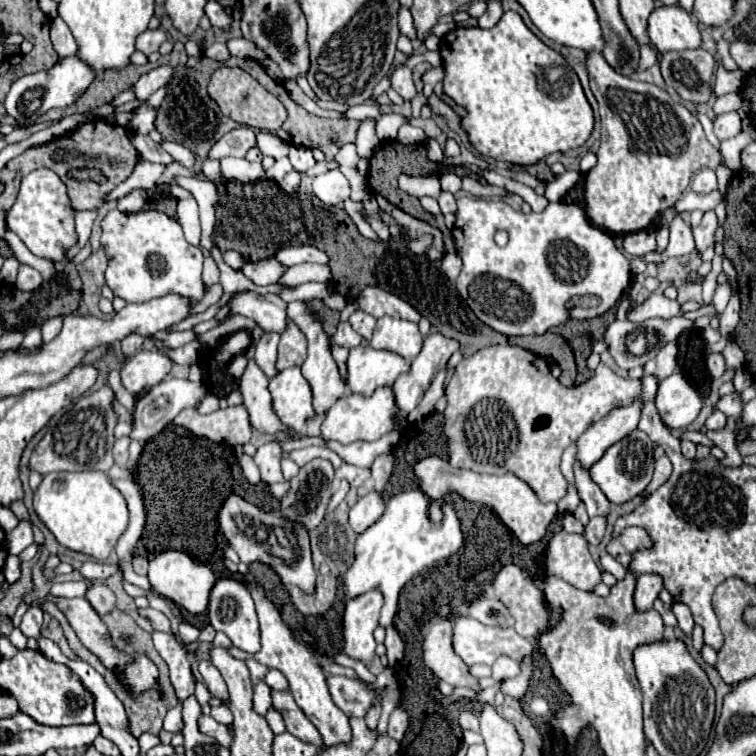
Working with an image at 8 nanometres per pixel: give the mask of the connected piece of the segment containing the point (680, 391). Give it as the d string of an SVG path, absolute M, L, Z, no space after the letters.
M676 370L668 380L660 382L656 408L668 428L686 428L696 420L702 408L702 394L680 370Z

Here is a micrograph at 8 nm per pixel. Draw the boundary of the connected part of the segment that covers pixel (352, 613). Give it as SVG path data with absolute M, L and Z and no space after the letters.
M366 592L354 600L348 600L342 616L342 652L354 660L364 662L366 666L370 666L376 656L376 640L372 632L378 626L380 608L380 592Z

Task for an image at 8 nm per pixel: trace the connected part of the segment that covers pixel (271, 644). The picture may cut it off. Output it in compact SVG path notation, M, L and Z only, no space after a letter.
M246 572L246 588L252 594L252 600L256 604L256 614L260 618L260 634L262 634L262 648L260 652L248 656L246 652L240 652L238 648L230 648L230 652L236 658L242 660L256 660L260 664L264 664L266 668L278 668L280 672L284 672L284 676L290 682L290 692L296 700L296 704L302 708L302 712L308 716L308 720L316 726L316 730L320 732L324 746L336 746L336 744L348 744L348 740L352 738L352 728L350 728L350 720L348 716L344 716L344 712L340 712L340 708L336 708L336 704L330 698L328 686L326 686L326 678L322 668L318 666L318 662L314 660L312 652L296 638L296 634L284 624L280 610L276 608L276 604L272 604L272 600L268 600L268 596L264 596L264 592L260 592L260 588L256 588L256 580L252 580L252 574Z

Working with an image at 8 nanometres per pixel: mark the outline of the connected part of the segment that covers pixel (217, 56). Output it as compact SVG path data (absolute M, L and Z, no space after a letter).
M214 42L210 48L206 48L206 56L214 60L226 60L228 58L228 48L224 42Z

